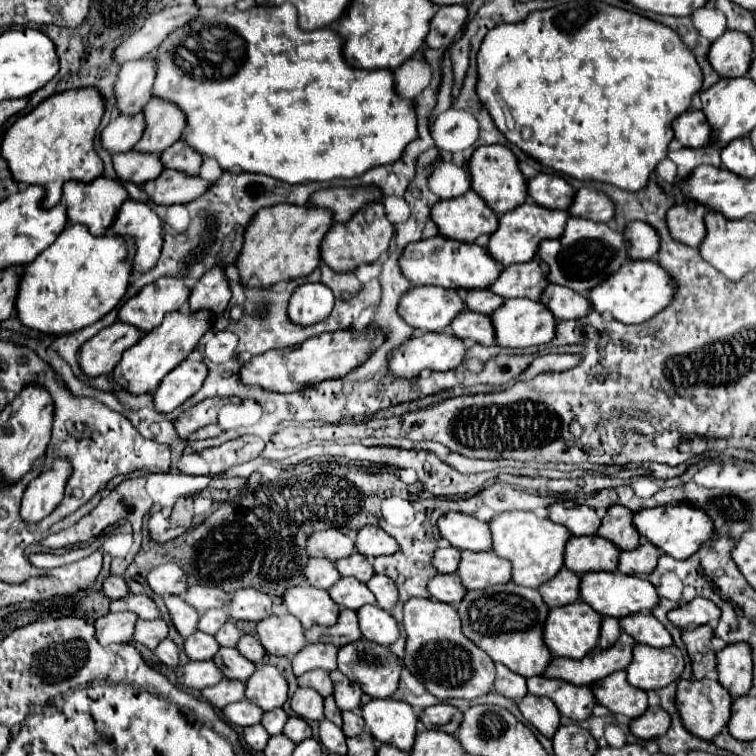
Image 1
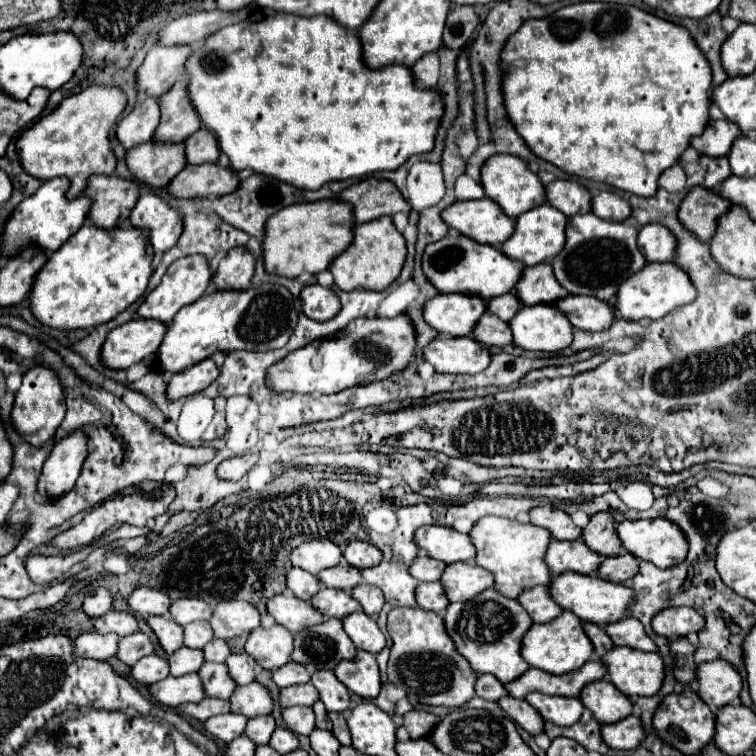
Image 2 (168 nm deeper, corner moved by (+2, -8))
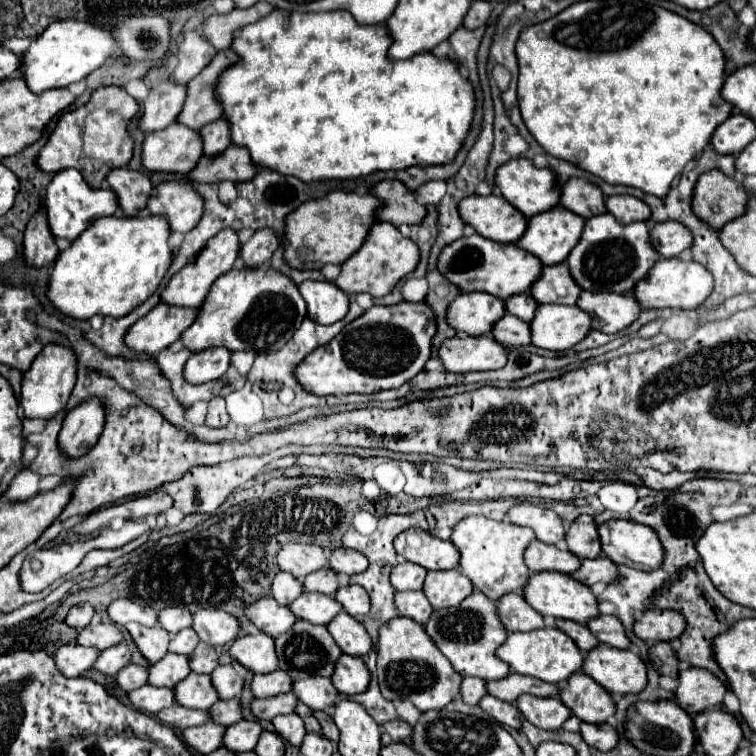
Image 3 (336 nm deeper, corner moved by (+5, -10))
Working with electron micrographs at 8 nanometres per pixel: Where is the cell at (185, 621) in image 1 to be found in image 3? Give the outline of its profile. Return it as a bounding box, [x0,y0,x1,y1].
[125,623,169,663]

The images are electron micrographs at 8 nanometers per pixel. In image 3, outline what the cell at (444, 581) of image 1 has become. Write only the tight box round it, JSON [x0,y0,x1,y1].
[395,591,433,625]

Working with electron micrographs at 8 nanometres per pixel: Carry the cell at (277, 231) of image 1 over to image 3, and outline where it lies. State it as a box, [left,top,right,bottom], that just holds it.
[285,191,383,269]

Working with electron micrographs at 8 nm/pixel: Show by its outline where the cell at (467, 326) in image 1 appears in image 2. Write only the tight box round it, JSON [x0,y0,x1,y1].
[472,313,512,347]

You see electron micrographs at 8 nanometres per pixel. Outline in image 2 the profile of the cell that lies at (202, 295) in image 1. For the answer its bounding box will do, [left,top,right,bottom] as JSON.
[212,247,254,291]

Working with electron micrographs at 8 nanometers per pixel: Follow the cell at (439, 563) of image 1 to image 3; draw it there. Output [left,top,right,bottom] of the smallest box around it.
[389,563,427,591]

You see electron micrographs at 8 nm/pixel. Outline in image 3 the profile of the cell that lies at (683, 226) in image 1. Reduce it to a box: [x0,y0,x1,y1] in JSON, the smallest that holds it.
[693,169,751,229]

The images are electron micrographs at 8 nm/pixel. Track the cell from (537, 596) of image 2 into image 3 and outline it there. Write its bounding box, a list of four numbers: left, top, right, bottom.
[497,593,543,633]

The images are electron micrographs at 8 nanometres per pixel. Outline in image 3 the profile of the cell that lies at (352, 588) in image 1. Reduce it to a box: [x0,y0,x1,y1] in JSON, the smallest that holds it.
[289,593,341,625]

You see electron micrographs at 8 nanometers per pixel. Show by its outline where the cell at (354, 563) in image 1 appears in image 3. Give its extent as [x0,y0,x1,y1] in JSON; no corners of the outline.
[303,569,339,595]

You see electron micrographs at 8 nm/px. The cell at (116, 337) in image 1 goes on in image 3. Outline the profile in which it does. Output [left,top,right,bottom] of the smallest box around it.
[125,303,197,353]

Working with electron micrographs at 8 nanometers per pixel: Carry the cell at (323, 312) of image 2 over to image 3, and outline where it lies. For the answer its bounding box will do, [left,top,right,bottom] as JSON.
[299,281,349,325]

